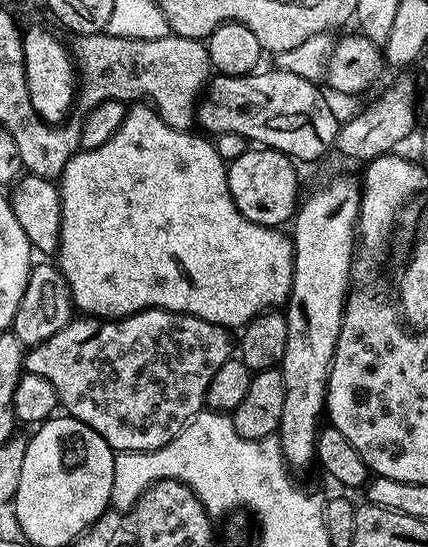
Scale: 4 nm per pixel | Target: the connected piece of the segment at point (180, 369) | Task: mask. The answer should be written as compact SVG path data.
M139 311L114 321L75 317L49 341L30 348L25 367L30 374L45 377L57 389L60 408L70 418L89 425L112 451L155 451L173 441L204 410L213 373L233 355L233 339L227 335L228 328L177 311Z

